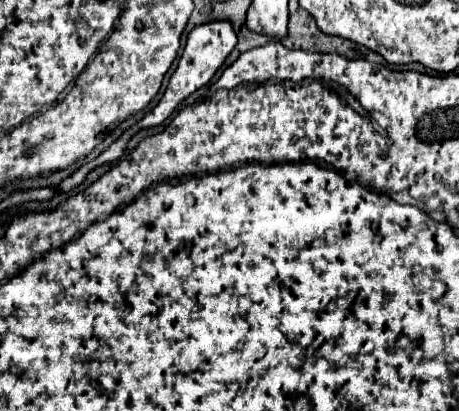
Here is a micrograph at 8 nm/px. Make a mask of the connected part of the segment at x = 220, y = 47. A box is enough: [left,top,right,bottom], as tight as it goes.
[58,20,236,192]

